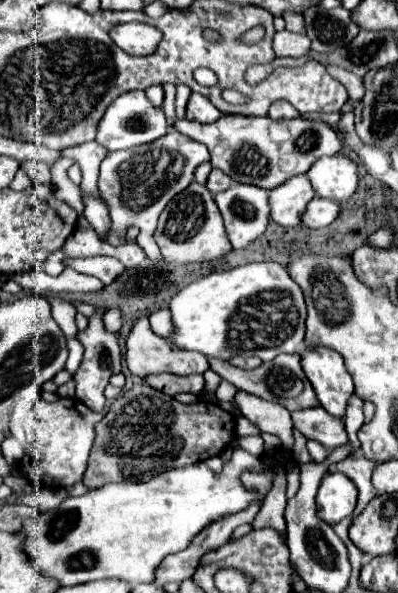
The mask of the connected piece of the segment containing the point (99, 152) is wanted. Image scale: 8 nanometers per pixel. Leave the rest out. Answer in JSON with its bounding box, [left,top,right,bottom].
[61,142,107,194]

